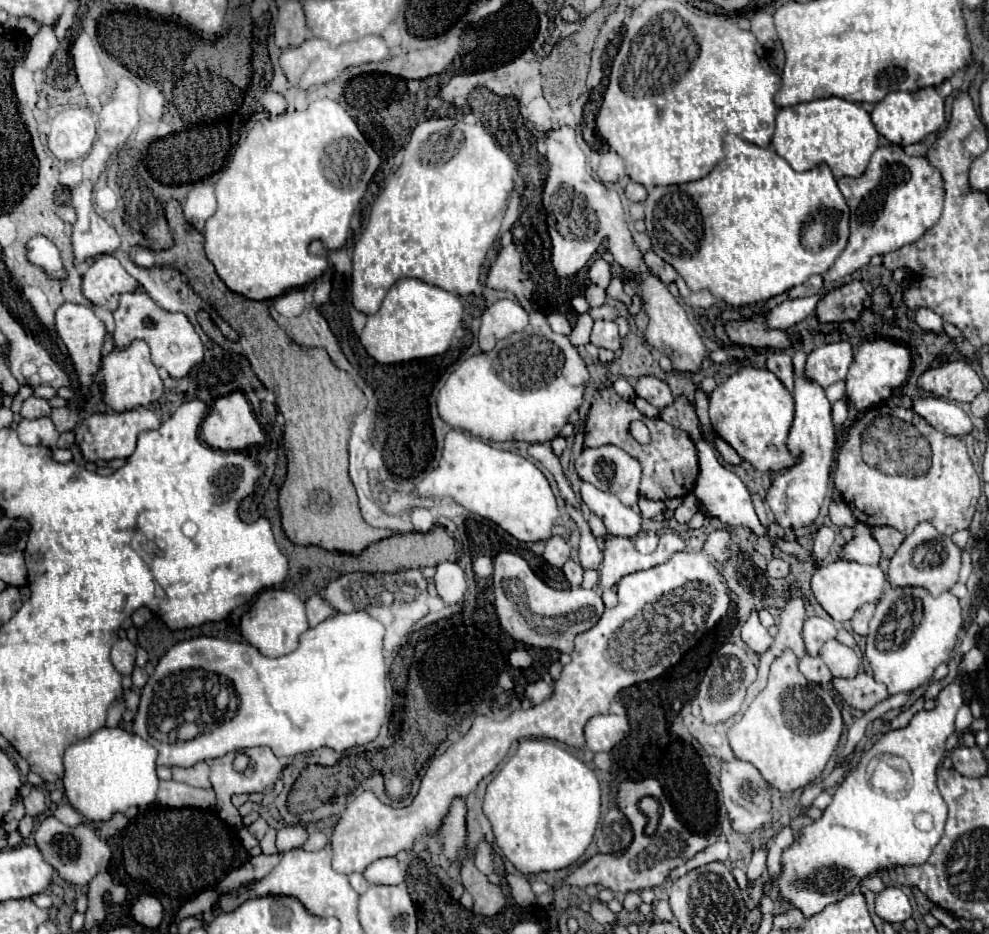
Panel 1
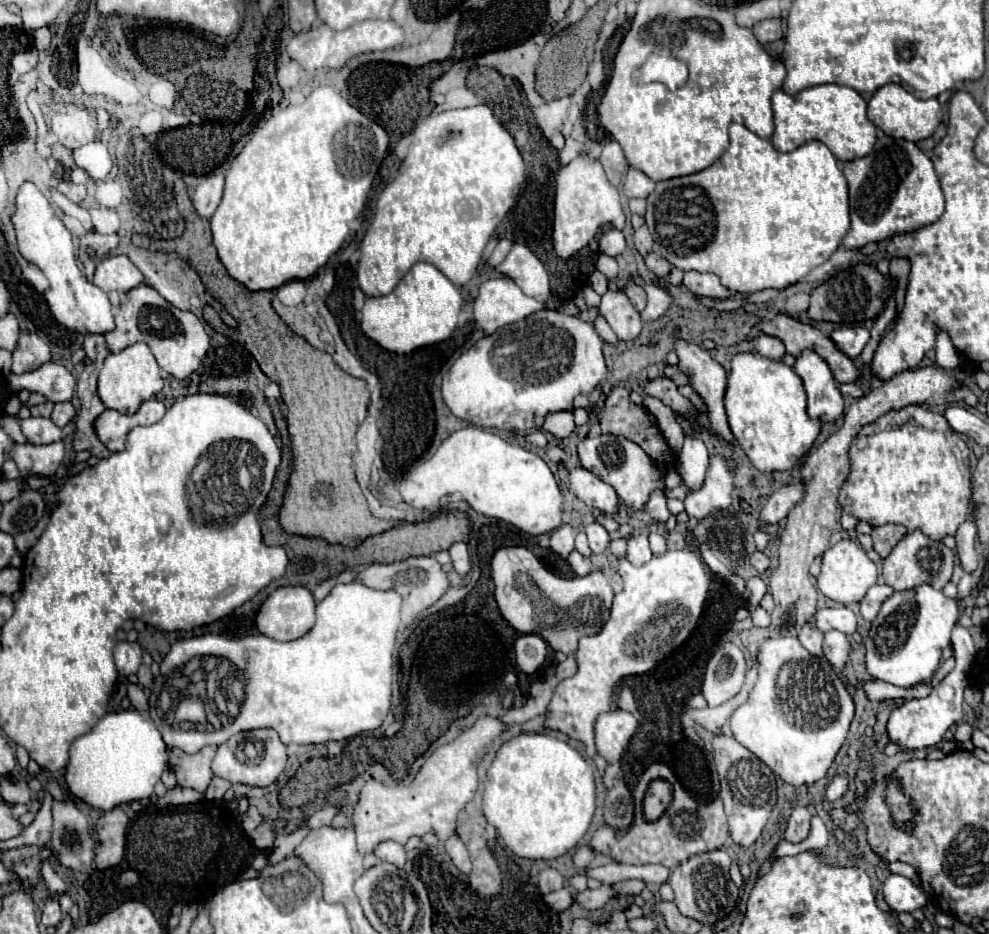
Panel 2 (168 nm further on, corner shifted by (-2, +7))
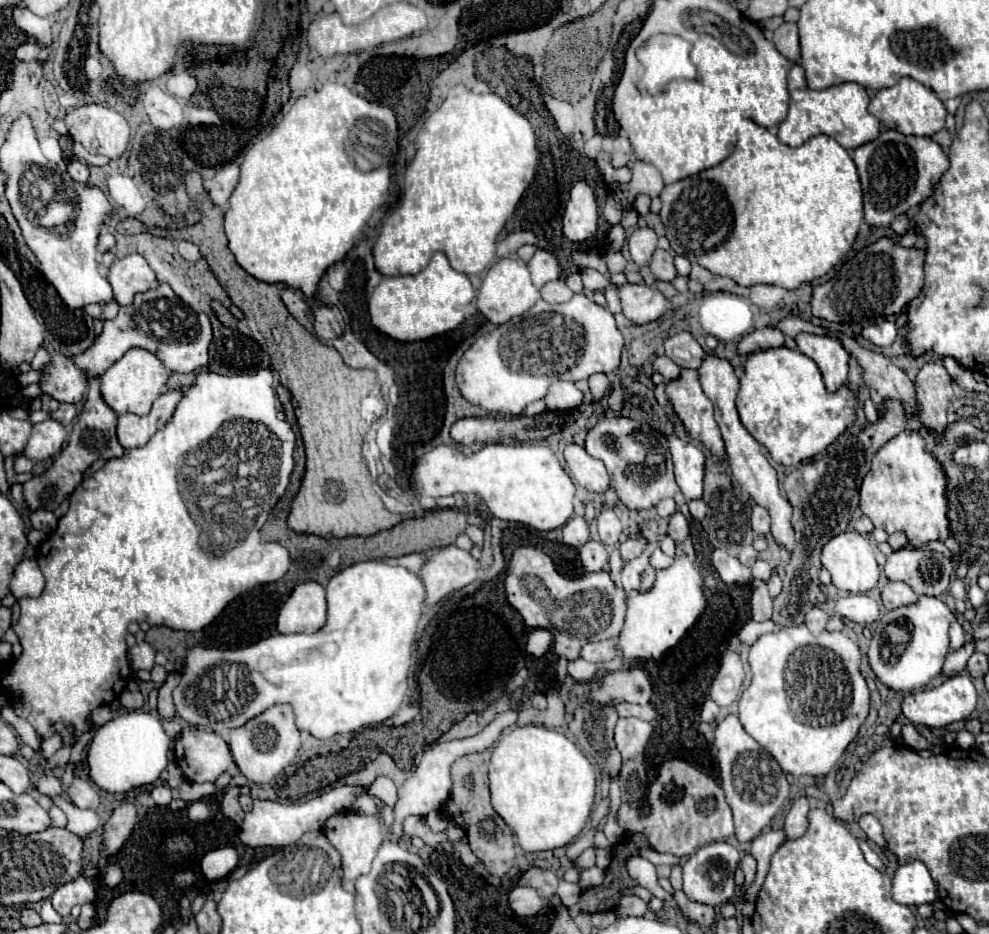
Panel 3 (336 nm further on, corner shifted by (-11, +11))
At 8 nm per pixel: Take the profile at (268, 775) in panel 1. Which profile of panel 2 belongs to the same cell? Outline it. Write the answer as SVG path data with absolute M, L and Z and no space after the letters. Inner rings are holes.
M256 729L256 731L242 731L232 735L216 749L216 757L212 761L212 771L218 777L224 777L234 783L244 783L252 787L268 787L272 785L278 775L286 767L286 745L280 741L274 729Z

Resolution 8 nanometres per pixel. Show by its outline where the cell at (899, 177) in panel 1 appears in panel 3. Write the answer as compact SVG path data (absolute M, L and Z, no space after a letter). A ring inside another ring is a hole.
M883 131L875 141L853 151L853 161L863 189L865 221L871 227L889 227L889 223L909 209L921 205L933 195L943 173L949 169L949 159L943 149L929 137L907 137L899 131Z

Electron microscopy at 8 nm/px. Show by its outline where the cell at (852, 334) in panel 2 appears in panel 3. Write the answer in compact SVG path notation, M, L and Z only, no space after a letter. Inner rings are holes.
M883 319L879 323L863 327L859 337L863 337L869 343L873 343L875 347L889 347L897 337L897 327L895 327L895 323Z

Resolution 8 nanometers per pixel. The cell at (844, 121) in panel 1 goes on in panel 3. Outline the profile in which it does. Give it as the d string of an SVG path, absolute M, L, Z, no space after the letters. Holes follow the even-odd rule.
M793 65L789 71L789 113L779 125L779 141L789 147L799 147L809 137L829 135L847 151L853 151L865 143L871 143L879 137L879 119L867 111L869 95L865 87L857 83L841 83L821 91L811 91L807 87L799 89L799 65Z

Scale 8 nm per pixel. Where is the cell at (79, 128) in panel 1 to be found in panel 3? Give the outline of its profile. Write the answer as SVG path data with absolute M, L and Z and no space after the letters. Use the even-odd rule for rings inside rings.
M83 105L67 113L65 125L73 141L79 141L89 153L117 159L127 151L129 125L113 109L103 105Z

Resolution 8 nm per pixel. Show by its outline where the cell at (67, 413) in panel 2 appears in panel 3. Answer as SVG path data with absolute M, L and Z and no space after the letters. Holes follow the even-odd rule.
M61 403L59 409L51 413L51 417L57 419L57 421L59 421L61 425L65 425L65 427L71 427L75 415L77 415L77 411L75 411L75 405L71 405L71 403Z

